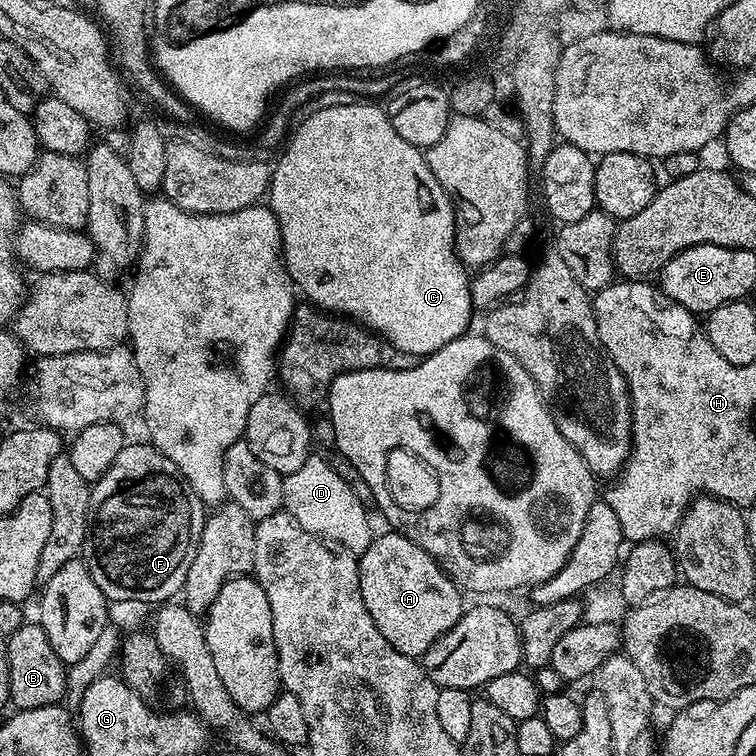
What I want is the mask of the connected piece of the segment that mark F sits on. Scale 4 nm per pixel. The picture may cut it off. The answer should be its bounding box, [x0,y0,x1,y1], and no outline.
[86,443,206,606]

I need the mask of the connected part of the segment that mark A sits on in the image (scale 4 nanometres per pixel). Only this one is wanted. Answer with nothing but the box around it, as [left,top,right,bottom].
[358,530,466,657]

